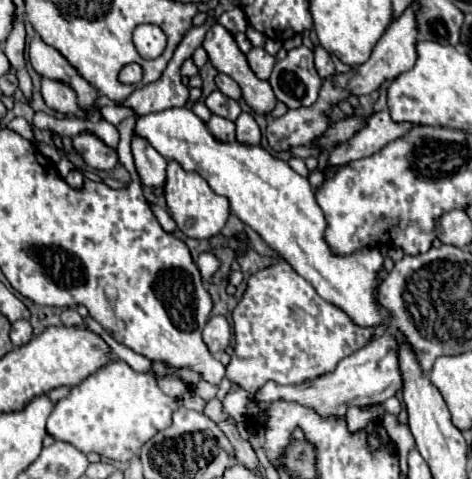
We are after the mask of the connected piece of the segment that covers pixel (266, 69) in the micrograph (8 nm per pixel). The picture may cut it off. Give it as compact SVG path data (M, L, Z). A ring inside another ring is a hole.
M253 46L249 50L249 54L247 54L247 62L249 62L249 66L251 66L251 70L255 72L257 78L267 80L271 76L271 70L273 70L273 66L275 66L277 60L275 60L275 56L267 54L265 48L255 48Z

